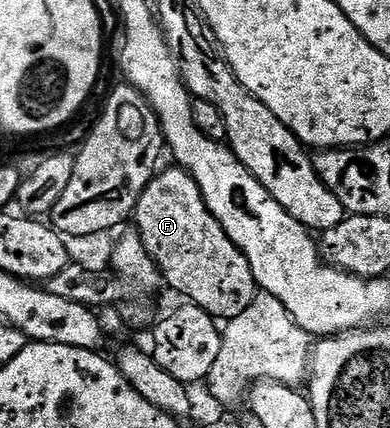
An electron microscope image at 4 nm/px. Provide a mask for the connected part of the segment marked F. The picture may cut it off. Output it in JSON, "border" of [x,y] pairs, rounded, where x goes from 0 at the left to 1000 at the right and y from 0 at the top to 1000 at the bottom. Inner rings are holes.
{"border":[[[433,393],[397,407],[354,467],[344,495],[354,554],[405,617],[418,659],[436,664],[467,699],[510,713],[551,745],[615,736],[656,682],[646,624],[533,493],[503,423],[467,395]]]}

